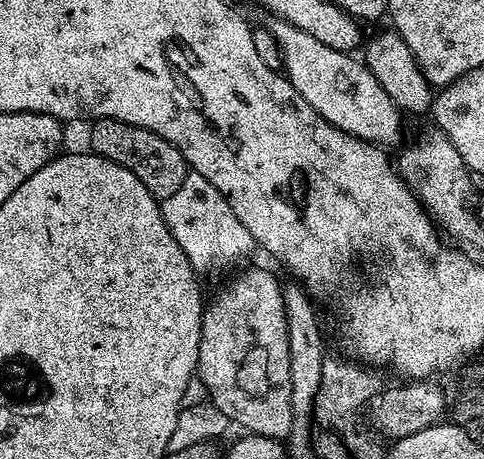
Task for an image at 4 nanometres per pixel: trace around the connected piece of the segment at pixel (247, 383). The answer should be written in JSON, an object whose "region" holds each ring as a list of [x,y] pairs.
{"region":[[[250,268],[238,275],[230,286],[205,303],[202,311],[197,377],[207,391],[208,400],[226,416],[229,423],[242,426],[247,433],[283,441],[291,432],[291,368],[288,359],[287,320],[283,310],[282,286],[266,270]]]}

